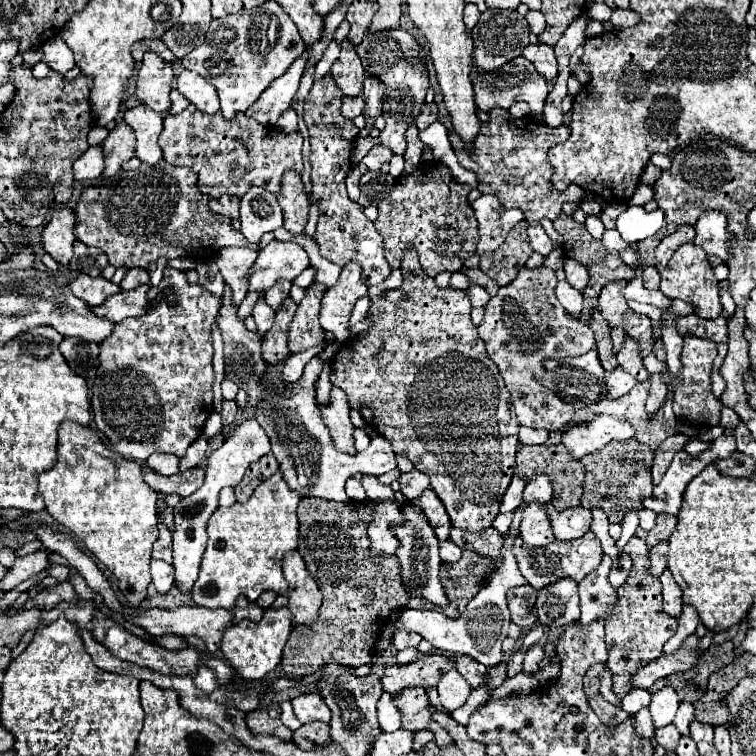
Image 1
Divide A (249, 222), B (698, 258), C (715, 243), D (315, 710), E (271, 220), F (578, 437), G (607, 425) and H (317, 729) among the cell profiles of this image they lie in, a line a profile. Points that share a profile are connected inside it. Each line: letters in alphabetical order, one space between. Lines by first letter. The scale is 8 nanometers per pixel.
A E
B
C
D
F G
H

